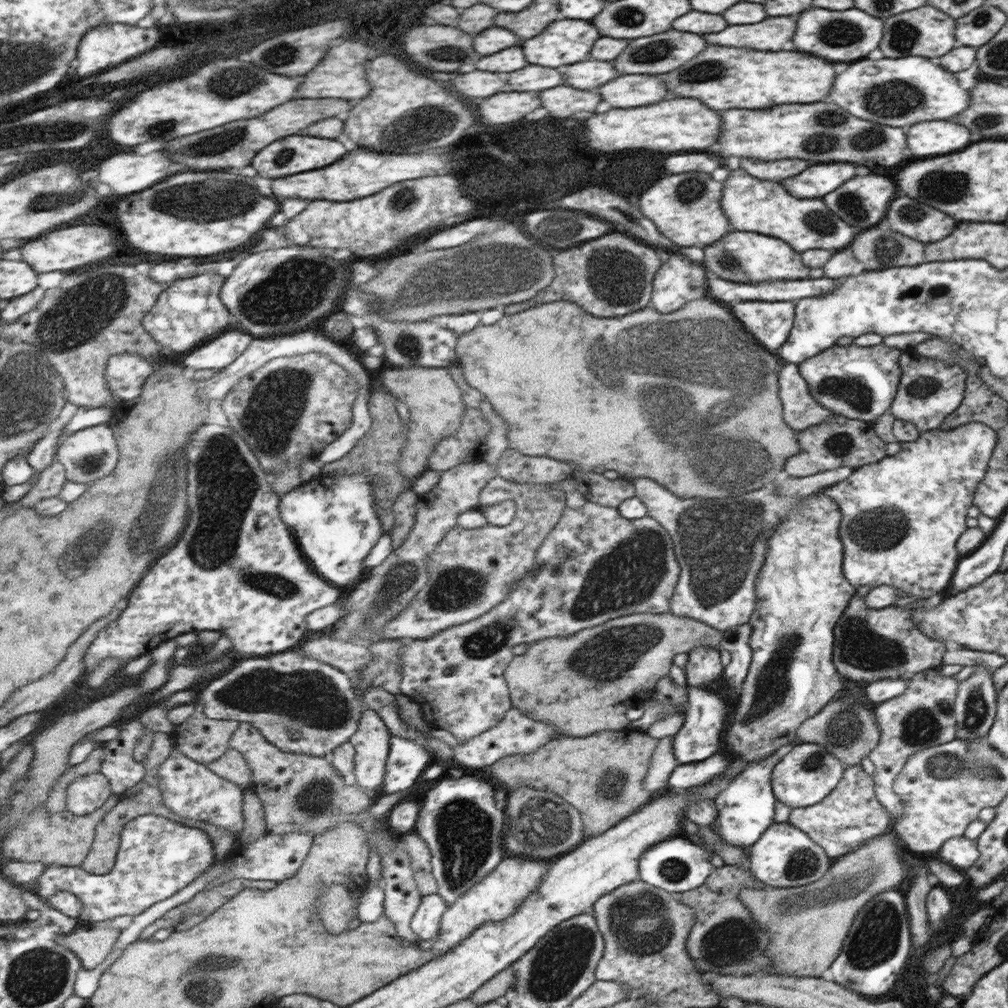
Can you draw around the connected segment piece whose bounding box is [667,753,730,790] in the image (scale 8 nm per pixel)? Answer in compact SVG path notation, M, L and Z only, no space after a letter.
M719 753L719 756L711 756L709 760L701 760L698 763L680 763L670 772L667 788L681 790L702 786L702 784L707 784L707 782L719 777L722 772L726 772L728 766L730 766L730 760L723 753Z

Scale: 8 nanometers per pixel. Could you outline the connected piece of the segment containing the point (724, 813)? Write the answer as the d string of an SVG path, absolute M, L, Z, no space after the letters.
M787 744L773 752L773 756L767 760L759 760L747 764L746 769L739 773L735 780L731 779L723 792L718 792L717 798L713 801L716 809L716 817L709 827L727 845L736 847L750 847L762 832L775 822L775 804L777 798L774 796L771 778L775 764L791 751L792 746Z

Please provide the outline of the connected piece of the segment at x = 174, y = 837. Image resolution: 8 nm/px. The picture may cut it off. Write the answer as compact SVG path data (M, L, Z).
M163 815L139 816L127 823L123 829L116 865L109 873L104 875L90 873L82 866L48 867L38 878L36 893L46 901L57 892L71 892L84 904L80 923L101 924L117 916L137 916L151 908L153 904L175 896L179 890L187 888L195 878L199 878L217 861L213 841L202 828L184 825Z

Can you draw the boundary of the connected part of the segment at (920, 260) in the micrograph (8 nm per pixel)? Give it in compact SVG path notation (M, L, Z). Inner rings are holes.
M884 222L875 228L857 233L849 244L854 259L864 271L879 271L879 268L896 268L895 264L924 264L926 244L900 235Z

